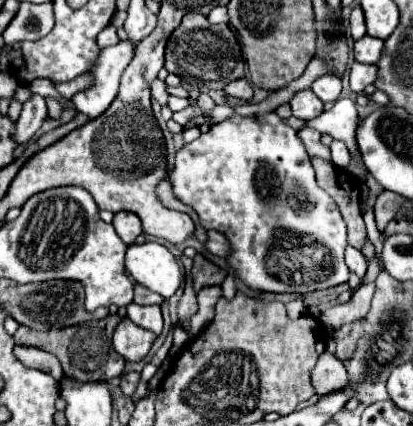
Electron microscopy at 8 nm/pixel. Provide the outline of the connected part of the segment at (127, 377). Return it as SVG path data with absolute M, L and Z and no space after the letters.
M128 372L128 374L122 374L120 376L120 390L126 394L126 396L132 396L136 386L138 386L138 380L140 380L140 374L138 372Z

